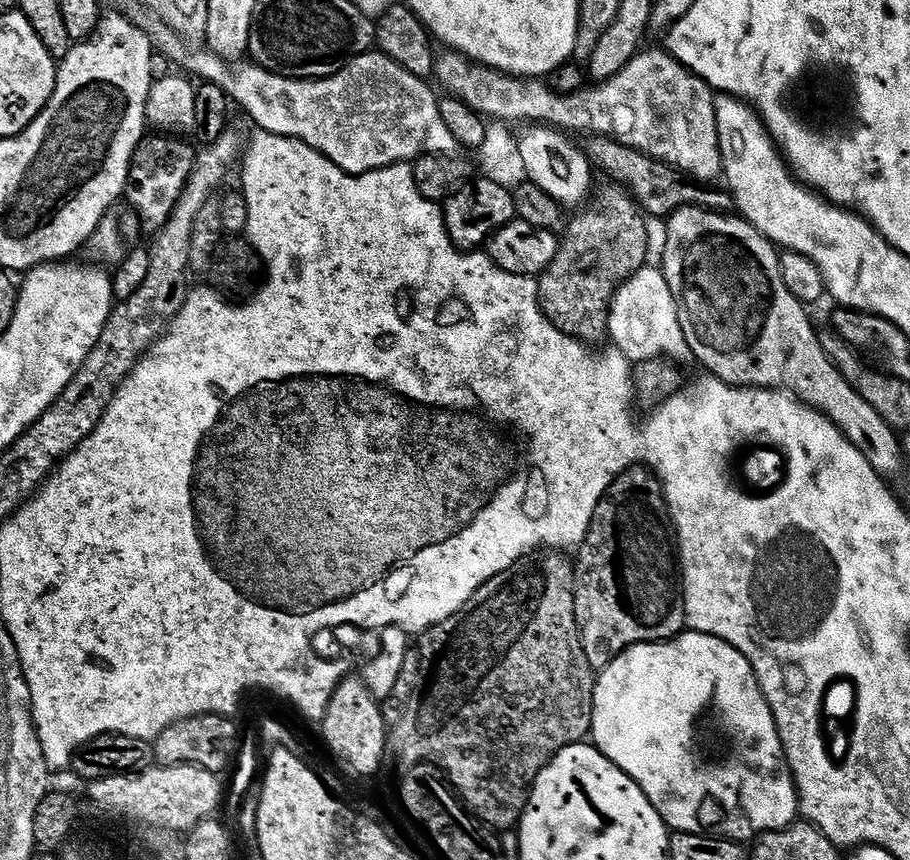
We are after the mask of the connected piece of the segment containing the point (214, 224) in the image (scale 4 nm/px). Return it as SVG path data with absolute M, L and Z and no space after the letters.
M216 202L204 204L194 222L190 242L190 272L195 279L196 276L200 279L199 283L203 287L211 288L217 296L232 302L255 297L262 287L260 256L245 237L243 240L224 229L224 220L220 217L220 208Z

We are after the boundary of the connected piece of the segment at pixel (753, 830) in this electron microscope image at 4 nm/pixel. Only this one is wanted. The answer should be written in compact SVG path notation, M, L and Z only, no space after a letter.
M682 632L673 640L665 640L659 644L636 644L626 649L620 656L614 657L599 673L596 693L594 694L593 724L590 733L591 743L614 766L618 766L638 786L642 786L642 794L650 798L654 810L663 818L673 833L689 832L695 836L710 835L727 838L737 842L747 841L747 836L759 837L766 832L778 832L782 828L791 828L798 820L798 793L796 781L792 779L792 770L784 759L784 747L776 729L776 719L772 707L764 692L760 689L758 678L750 666L750 662L734 646L722 642L722 638L714 638L710 634L698 632Z

